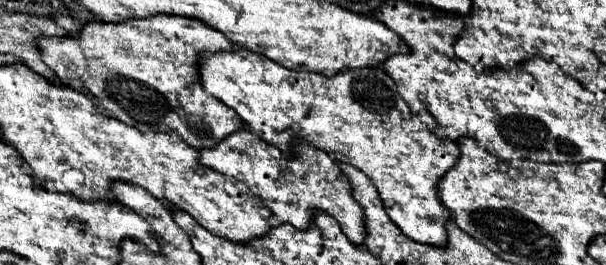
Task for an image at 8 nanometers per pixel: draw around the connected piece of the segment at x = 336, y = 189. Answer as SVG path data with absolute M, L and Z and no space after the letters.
M241 129L219 141L213 149L201 151L201 165L235 177L249 187L249 193L261 197L263 205L273 211L271 225L289 223L297 229L309 229L317 211L329 213L343 229L349 241L365 243L365 213L351 195L351 183L339 165L325 153L305 143L297 145L293 157L285 157L281 149L265 143L257 135Z

